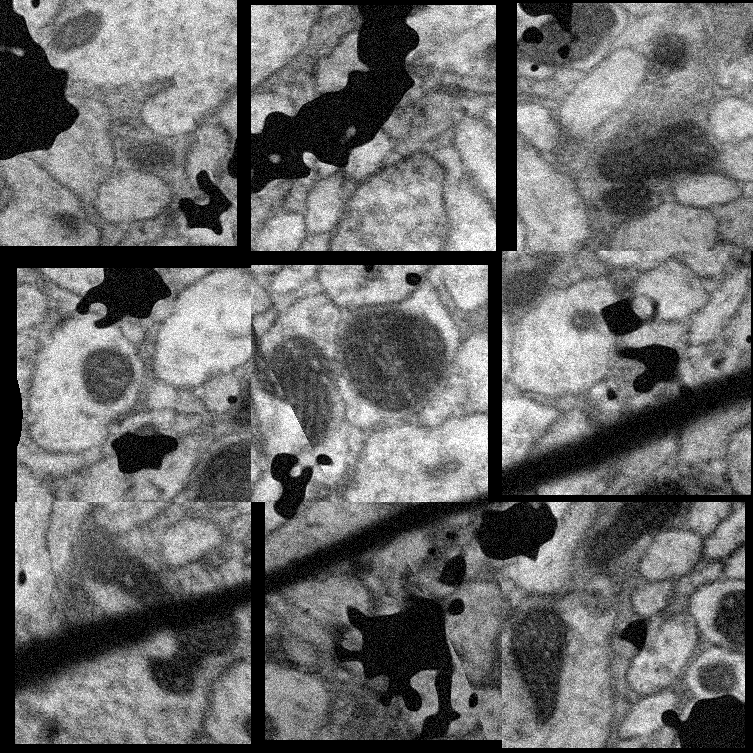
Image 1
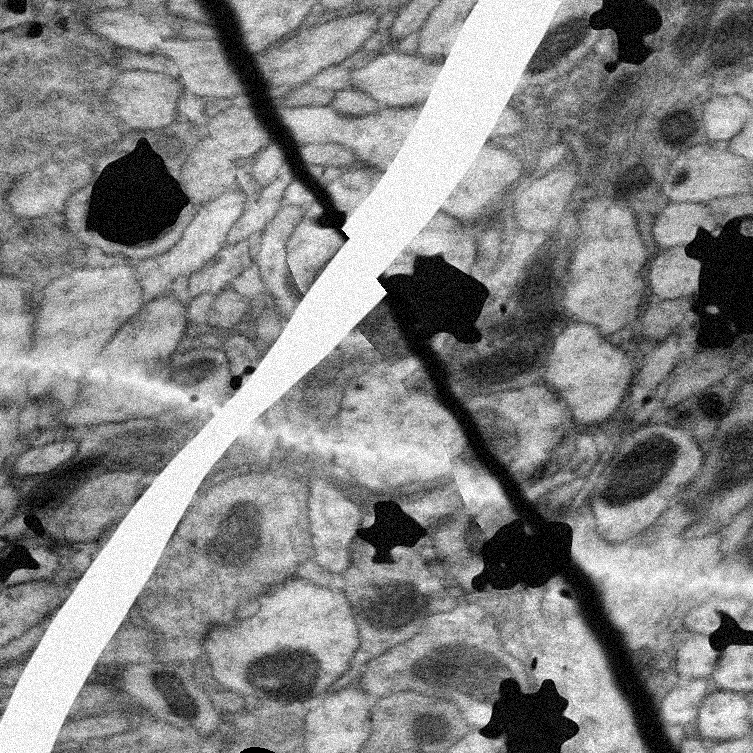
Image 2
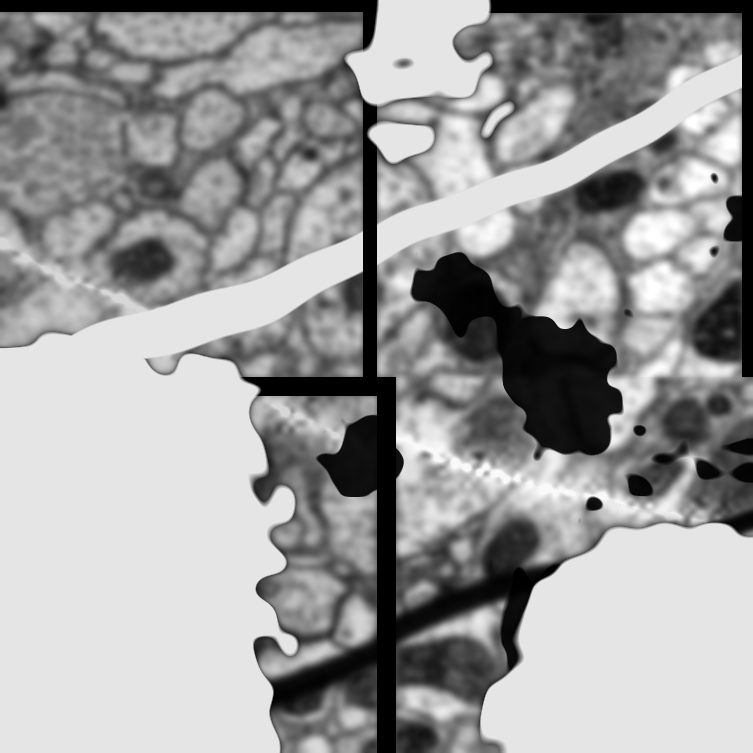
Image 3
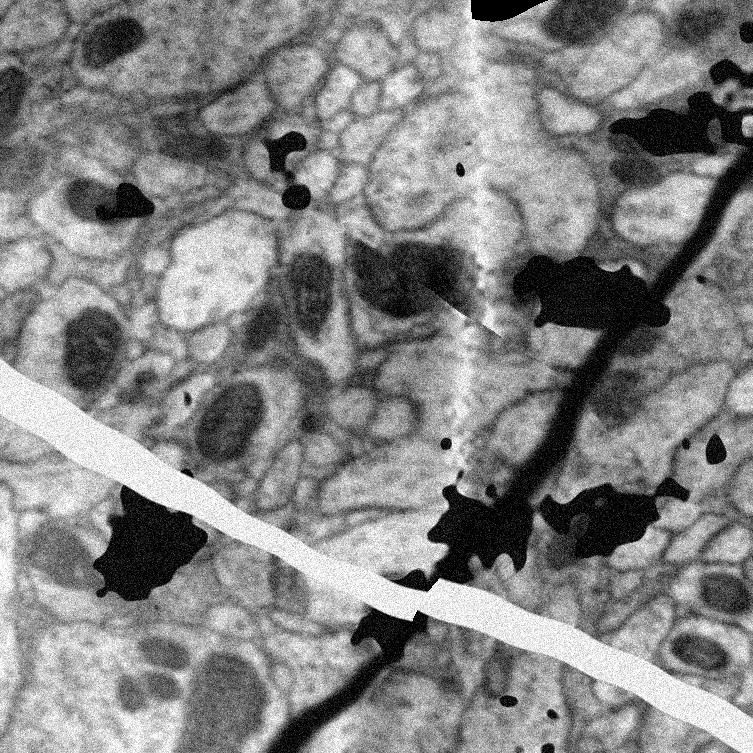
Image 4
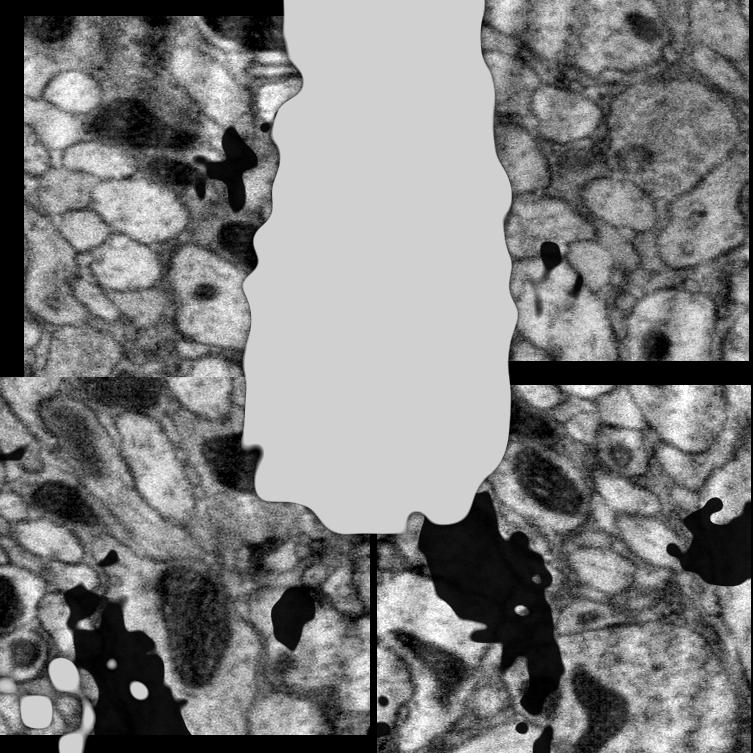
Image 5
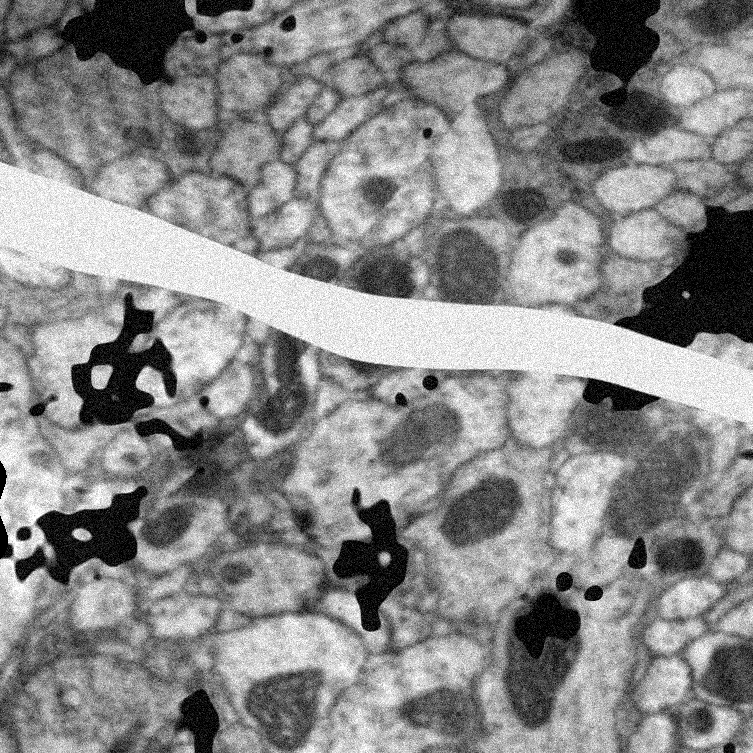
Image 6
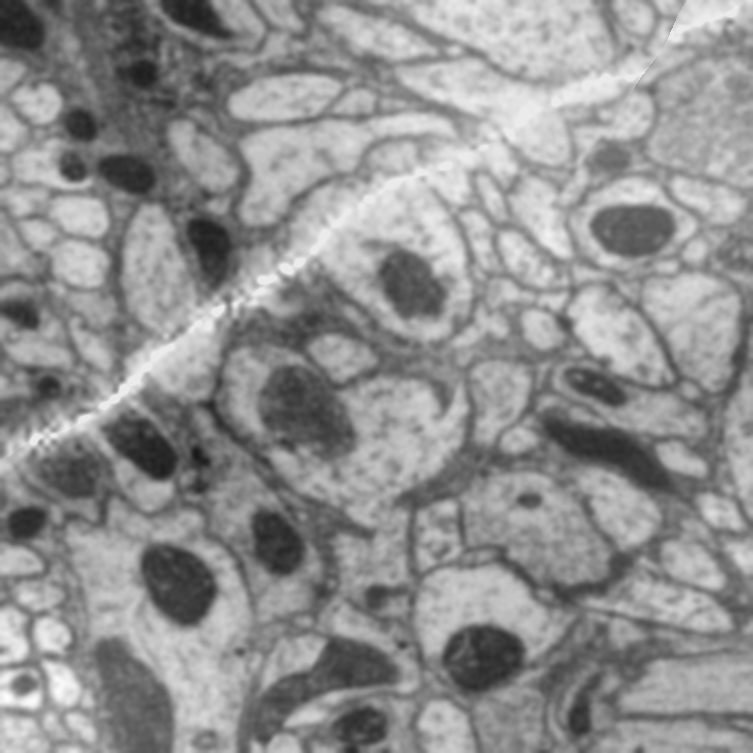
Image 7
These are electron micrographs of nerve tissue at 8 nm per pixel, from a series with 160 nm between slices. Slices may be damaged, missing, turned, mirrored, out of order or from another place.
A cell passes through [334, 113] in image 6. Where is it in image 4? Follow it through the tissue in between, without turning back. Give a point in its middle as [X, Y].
[403, 84]

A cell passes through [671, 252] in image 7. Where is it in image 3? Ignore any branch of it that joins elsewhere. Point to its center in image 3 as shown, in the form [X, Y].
[159, 253]

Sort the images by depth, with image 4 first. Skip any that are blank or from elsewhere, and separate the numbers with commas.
4, 1, 5, 6, 3, 7, 2

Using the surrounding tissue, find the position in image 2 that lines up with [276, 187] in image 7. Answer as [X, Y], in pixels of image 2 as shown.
[485, 211]

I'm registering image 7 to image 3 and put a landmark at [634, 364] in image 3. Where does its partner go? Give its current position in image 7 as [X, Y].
[108, 339]

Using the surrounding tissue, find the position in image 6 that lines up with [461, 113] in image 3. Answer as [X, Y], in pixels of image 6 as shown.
[487, 62]

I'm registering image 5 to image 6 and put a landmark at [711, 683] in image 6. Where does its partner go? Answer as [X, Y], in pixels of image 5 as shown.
[11, 616]

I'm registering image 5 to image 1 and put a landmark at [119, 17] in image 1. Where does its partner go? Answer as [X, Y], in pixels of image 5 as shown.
[608, 23]

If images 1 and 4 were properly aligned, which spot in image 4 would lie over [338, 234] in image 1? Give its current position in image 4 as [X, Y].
[363, 179]

